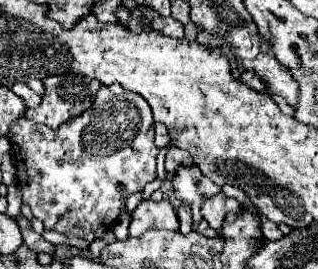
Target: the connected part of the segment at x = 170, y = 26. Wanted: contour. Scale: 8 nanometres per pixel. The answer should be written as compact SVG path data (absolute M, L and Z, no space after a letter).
M163 17L161 33L169 35L169 37L177 37L177 39L181 39L181 37L183 37L183 31L185 31L185 27L183 27L179 21L175 21L173 17Z

